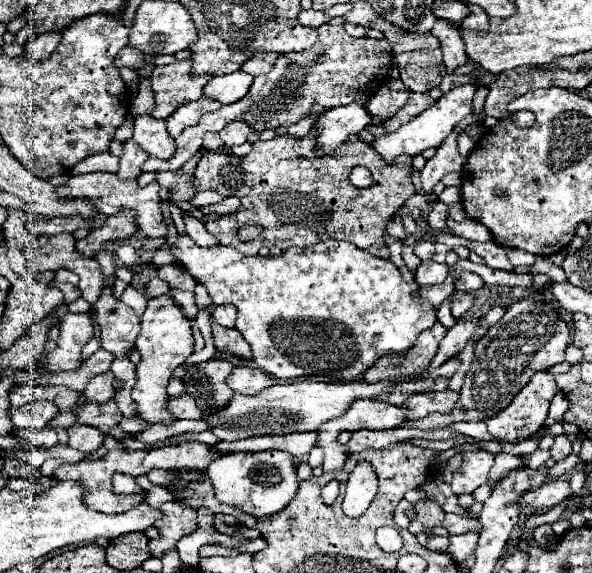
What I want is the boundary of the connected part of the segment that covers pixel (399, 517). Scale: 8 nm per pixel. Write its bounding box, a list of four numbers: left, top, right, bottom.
[393,501,413,527]

